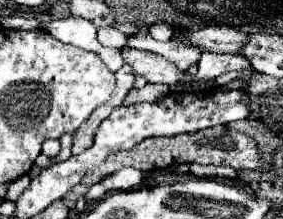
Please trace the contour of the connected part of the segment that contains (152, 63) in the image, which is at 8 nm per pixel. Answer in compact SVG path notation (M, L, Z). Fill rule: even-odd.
M121 48L123 64L131 66L131 72L135 76L143 76L147 82L161 82L161 84L175 84L185 74L177 70L173 62L167 62L159 54L135 50L135 48Z

